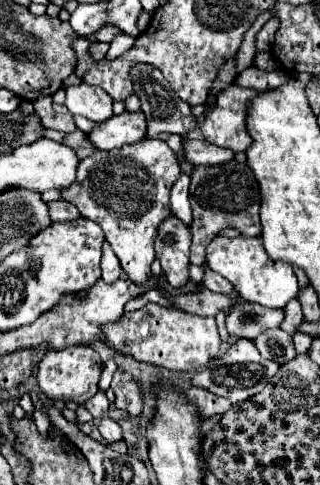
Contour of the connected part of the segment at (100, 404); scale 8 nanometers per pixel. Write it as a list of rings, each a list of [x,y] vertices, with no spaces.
[[[100,390],[94,398],[90,398],[84,406],[90,410],[90,414],[94,416],[94,420],[104,418],[104,416],[106,416],[106,412],[110,410],[110,402],[108,402],[108,398],[106,398],[106,394],[104,394],[102,390]]]

